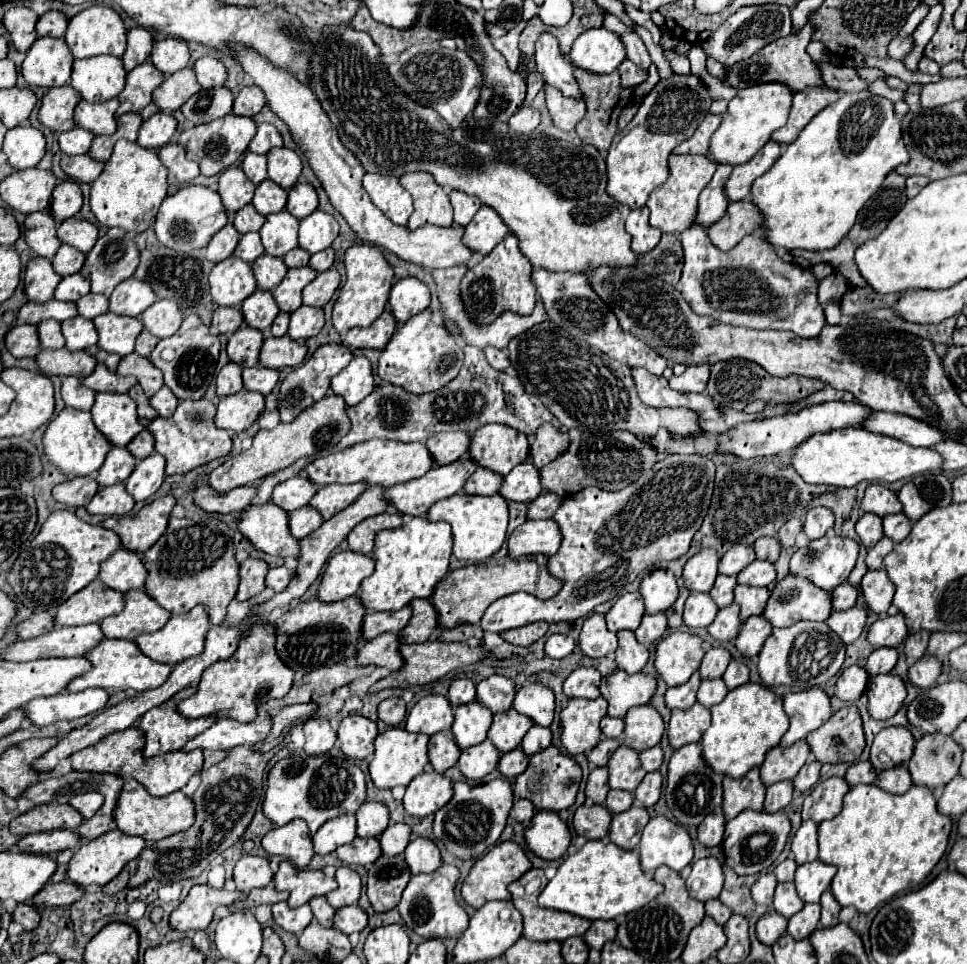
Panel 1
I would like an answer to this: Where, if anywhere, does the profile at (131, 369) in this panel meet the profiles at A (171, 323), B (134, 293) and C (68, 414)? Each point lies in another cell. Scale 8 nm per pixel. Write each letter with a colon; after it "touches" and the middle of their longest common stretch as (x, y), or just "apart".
A: apart
B: apart
C: apart

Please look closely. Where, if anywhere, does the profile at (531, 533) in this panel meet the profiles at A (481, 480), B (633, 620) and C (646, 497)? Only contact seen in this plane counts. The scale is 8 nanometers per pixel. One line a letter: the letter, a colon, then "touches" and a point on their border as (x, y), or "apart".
A: apart
B: apart
C: touches (560, 535)

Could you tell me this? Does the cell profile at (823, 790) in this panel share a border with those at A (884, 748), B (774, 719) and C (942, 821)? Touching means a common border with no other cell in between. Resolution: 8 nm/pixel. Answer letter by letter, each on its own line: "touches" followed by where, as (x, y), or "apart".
A: apart
B: apart
C: touches (839, 811)

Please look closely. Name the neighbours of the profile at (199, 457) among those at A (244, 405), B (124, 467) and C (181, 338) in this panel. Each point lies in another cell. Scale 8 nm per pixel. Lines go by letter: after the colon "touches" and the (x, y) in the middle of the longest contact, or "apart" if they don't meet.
A: touches (220, 426)
B: apart
C: touches (191, 400)

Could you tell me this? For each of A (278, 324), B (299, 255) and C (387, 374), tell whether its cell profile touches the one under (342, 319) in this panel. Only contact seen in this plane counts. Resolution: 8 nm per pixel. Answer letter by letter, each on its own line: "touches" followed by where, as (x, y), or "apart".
A: apart
B: apart
C: apart

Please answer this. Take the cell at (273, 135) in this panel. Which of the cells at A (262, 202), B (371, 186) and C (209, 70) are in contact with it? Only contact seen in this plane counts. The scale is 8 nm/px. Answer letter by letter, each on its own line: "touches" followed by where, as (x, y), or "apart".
A: apart
B: apart
C: apart

